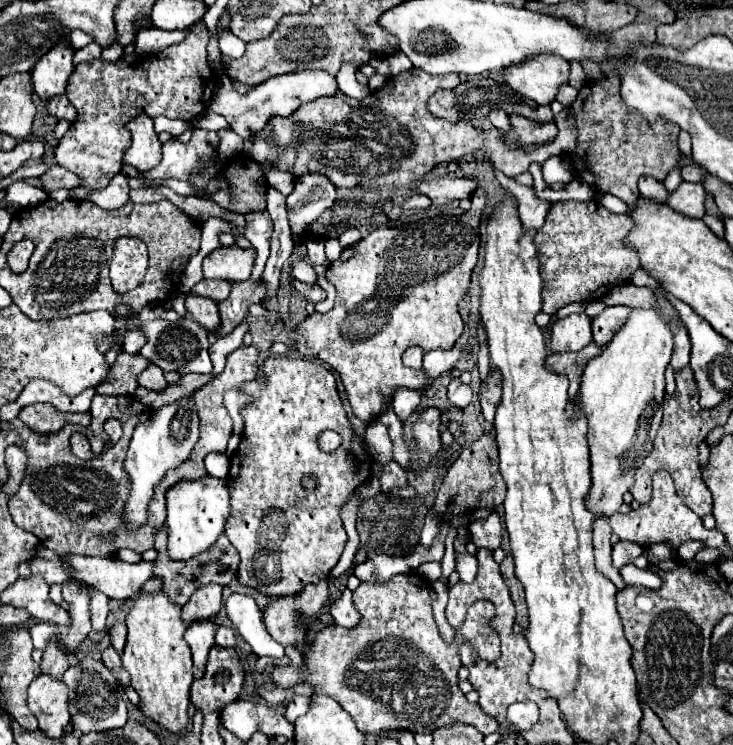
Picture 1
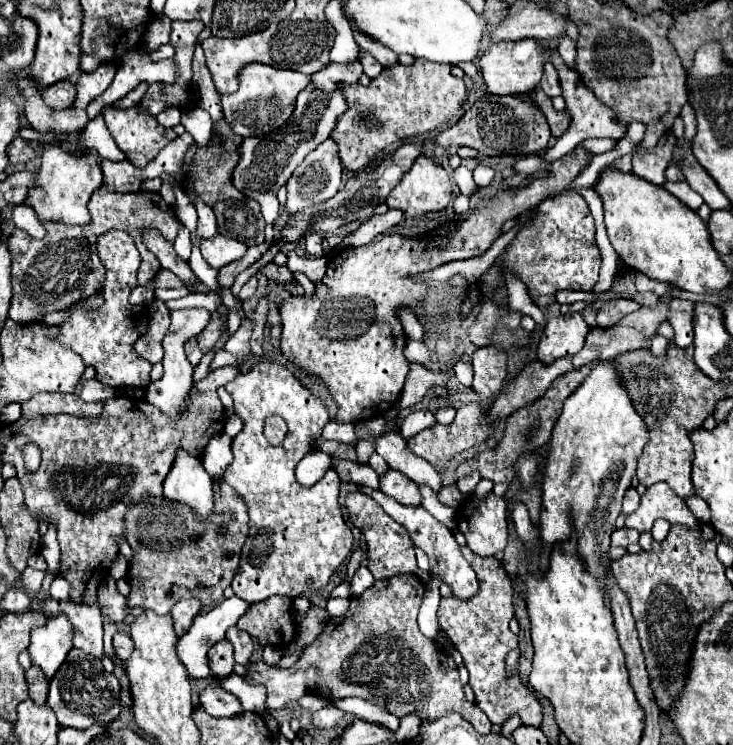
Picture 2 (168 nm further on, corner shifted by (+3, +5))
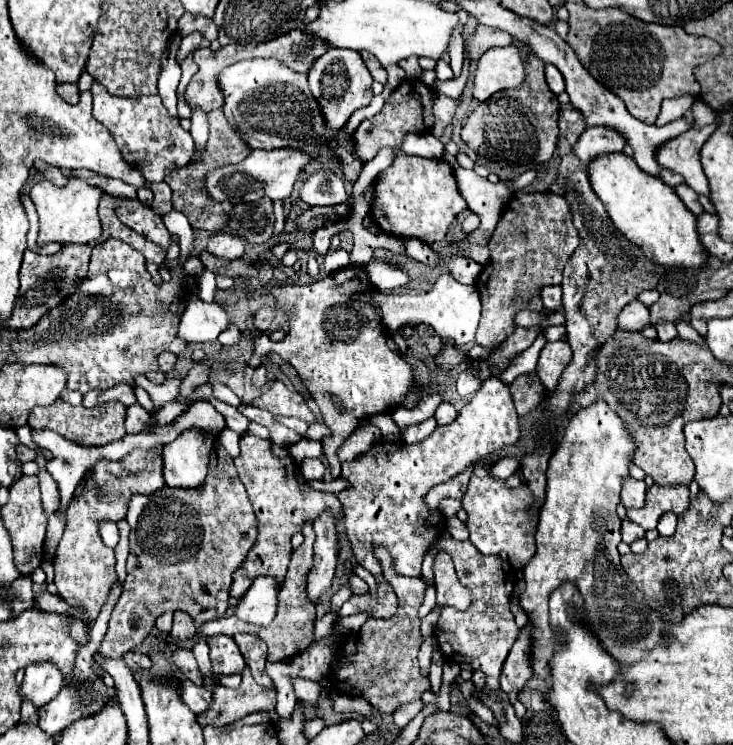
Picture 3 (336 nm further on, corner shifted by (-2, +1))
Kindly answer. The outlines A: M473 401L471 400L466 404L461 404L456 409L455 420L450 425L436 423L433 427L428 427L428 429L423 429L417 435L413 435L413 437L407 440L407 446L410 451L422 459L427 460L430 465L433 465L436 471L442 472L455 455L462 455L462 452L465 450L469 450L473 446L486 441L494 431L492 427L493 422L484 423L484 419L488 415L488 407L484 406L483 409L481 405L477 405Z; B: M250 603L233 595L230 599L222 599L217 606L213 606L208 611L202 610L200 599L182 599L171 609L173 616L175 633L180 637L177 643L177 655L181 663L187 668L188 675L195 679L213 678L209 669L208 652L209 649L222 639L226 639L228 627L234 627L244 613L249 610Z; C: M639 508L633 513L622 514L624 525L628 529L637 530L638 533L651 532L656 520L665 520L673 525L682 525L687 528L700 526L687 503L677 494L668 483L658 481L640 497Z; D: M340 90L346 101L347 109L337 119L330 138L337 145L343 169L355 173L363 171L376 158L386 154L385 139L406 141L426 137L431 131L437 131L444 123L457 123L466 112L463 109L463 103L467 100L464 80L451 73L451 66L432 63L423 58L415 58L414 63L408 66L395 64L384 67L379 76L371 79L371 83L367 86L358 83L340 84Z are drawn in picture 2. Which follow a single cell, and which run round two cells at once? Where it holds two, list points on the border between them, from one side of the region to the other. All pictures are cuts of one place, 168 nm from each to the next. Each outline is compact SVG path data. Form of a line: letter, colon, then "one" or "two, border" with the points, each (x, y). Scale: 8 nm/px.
A: one
B: two, border (202, 611), (195, 616), (190, 627), (181, 637)
C: one
D: one

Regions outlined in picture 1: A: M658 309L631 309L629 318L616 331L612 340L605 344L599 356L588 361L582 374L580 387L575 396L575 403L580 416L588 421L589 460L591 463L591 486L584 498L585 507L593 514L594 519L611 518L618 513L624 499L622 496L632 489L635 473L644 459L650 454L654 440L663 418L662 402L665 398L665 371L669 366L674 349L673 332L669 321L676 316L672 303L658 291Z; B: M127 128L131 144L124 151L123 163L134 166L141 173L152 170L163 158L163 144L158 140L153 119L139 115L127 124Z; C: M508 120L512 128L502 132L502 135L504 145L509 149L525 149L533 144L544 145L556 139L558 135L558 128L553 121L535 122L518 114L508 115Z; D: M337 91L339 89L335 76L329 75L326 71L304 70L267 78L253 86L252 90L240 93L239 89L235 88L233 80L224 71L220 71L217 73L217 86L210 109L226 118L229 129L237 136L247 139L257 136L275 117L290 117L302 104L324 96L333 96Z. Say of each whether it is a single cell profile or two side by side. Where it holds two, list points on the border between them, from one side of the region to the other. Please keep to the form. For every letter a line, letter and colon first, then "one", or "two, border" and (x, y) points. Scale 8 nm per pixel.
A: one
B: one
C: one
D: one

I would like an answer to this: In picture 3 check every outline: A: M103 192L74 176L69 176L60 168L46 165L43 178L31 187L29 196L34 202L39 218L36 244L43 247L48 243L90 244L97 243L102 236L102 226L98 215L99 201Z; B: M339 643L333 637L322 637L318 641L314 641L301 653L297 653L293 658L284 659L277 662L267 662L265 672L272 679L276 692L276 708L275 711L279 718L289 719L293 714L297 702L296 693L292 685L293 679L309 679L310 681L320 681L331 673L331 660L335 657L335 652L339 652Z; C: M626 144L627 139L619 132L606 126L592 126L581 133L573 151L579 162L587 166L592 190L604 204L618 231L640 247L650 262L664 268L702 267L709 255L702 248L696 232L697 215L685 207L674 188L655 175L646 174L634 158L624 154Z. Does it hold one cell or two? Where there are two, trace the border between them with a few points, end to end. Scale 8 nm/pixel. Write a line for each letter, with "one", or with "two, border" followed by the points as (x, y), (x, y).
A: two, border (68, 175), (63, 186), (58, 186), (43, 178)
B: one
C: two, border (621, 152), (601, 153), (588, 166)

